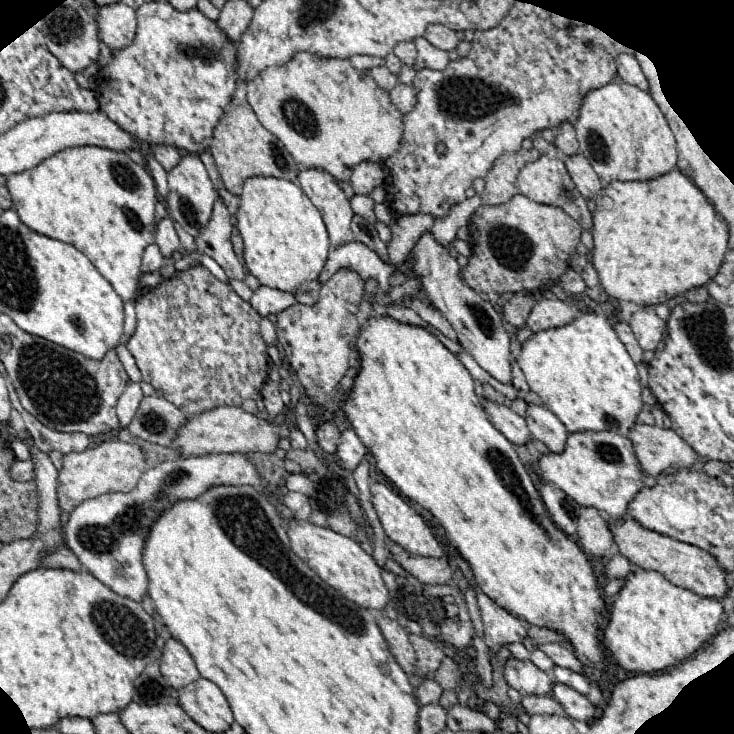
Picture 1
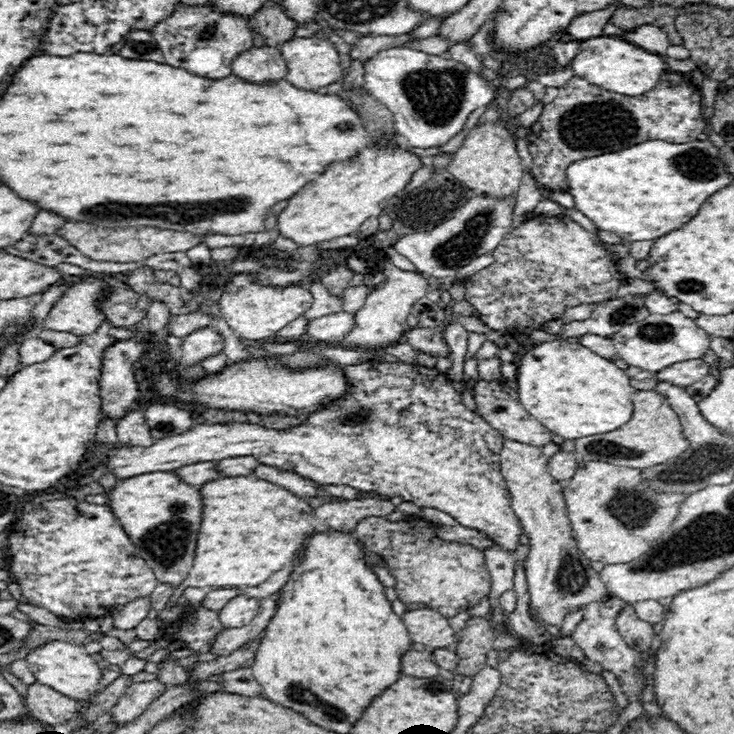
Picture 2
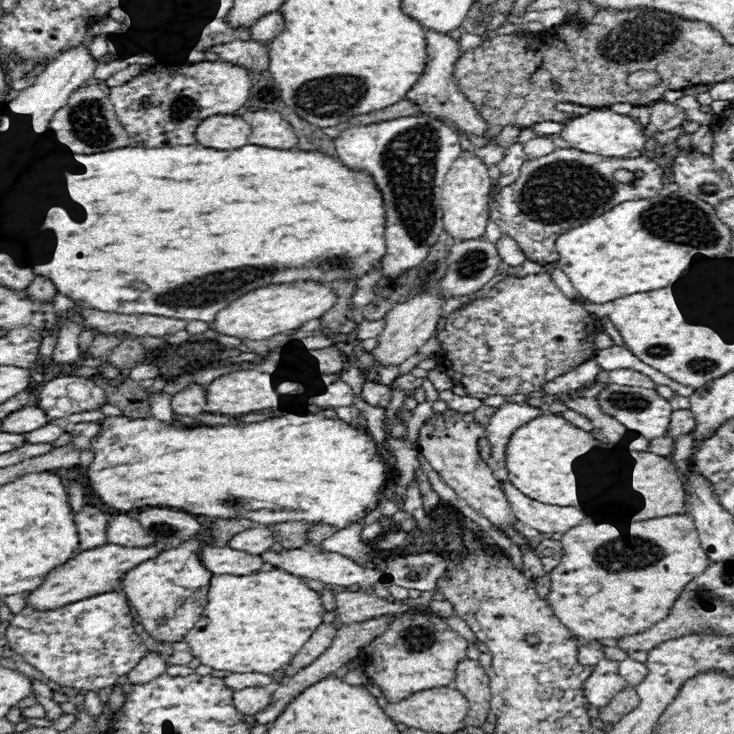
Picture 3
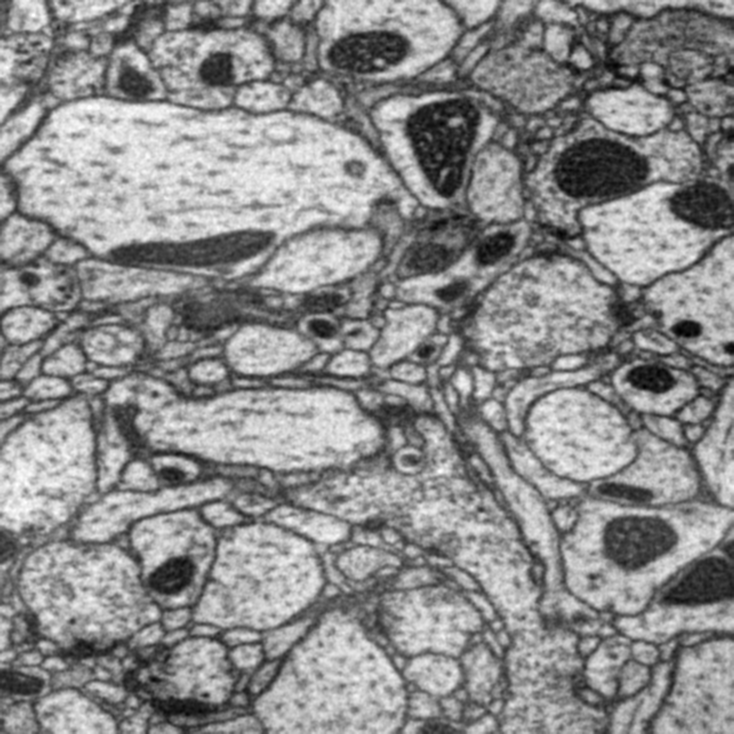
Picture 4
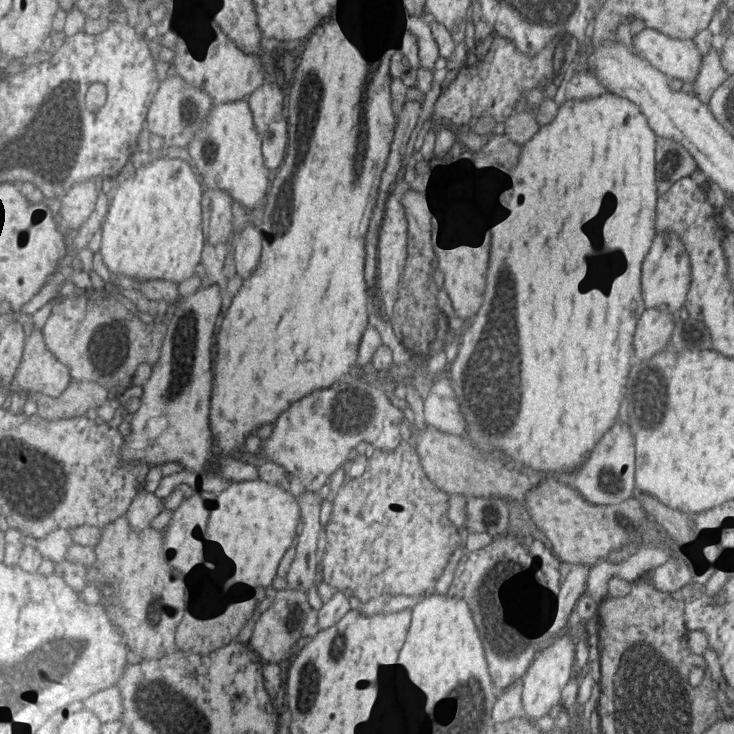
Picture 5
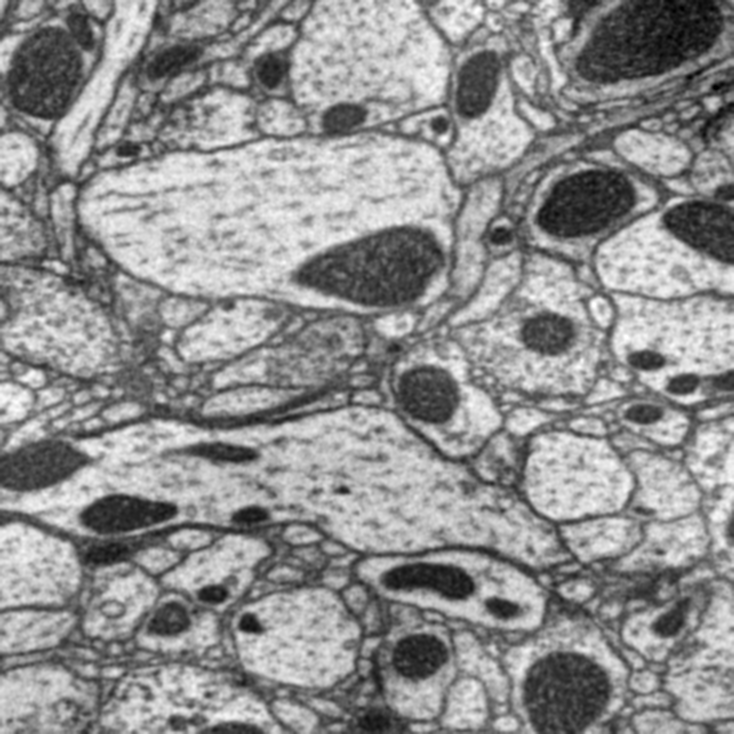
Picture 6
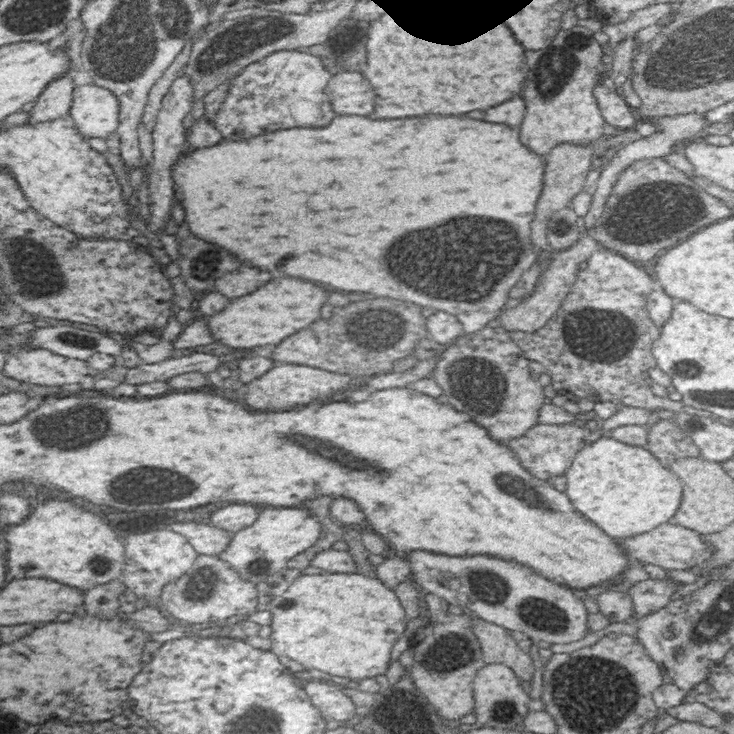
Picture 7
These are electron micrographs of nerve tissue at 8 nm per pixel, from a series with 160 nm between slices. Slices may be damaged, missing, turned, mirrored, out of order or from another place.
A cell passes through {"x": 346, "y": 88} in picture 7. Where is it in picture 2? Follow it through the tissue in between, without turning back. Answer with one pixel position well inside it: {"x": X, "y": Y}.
{"x": 314, "y": 63}

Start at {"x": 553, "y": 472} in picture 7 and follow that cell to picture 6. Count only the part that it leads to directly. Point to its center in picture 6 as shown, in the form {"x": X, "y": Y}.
{"x": 499, "y": 454}

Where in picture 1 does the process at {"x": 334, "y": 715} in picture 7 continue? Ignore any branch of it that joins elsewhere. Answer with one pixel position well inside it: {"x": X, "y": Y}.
{"x": 649, "y": 329}

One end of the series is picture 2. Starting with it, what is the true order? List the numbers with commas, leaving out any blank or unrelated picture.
2, 4, 3, 1, 5, 6, 7

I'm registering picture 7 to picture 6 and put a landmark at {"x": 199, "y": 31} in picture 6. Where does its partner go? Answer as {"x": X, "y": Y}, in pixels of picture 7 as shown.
{"x": 278, "y": 7}

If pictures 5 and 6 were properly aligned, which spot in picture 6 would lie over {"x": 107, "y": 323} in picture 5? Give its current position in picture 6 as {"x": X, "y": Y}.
{"x": 397, "y": 656}

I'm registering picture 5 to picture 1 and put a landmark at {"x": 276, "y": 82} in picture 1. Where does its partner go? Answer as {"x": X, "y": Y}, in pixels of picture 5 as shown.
{"x": 143, "y": 637}

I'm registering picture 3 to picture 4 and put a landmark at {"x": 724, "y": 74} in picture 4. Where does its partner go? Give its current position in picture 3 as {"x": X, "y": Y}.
{"x": 684, "y": 87}

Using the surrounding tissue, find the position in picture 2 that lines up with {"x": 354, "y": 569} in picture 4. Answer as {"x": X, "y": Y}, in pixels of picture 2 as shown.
{"x": 351, "y": 530}

